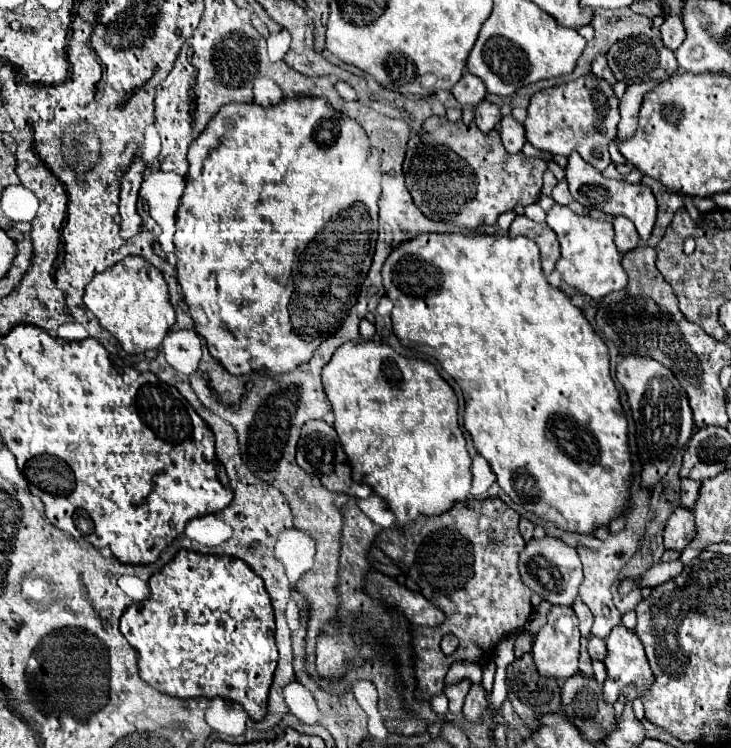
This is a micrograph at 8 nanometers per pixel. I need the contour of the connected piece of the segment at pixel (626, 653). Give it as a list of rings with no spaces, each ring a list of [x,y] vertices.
[[[623,624],[615,626],[607,636],[607,680],[603,684],[603,698],[609,704],[615,704],[621,686],[635,684],[639,690],[645,690],[653,684],[653,670],[649,668],[645,650],[637,634]]]

